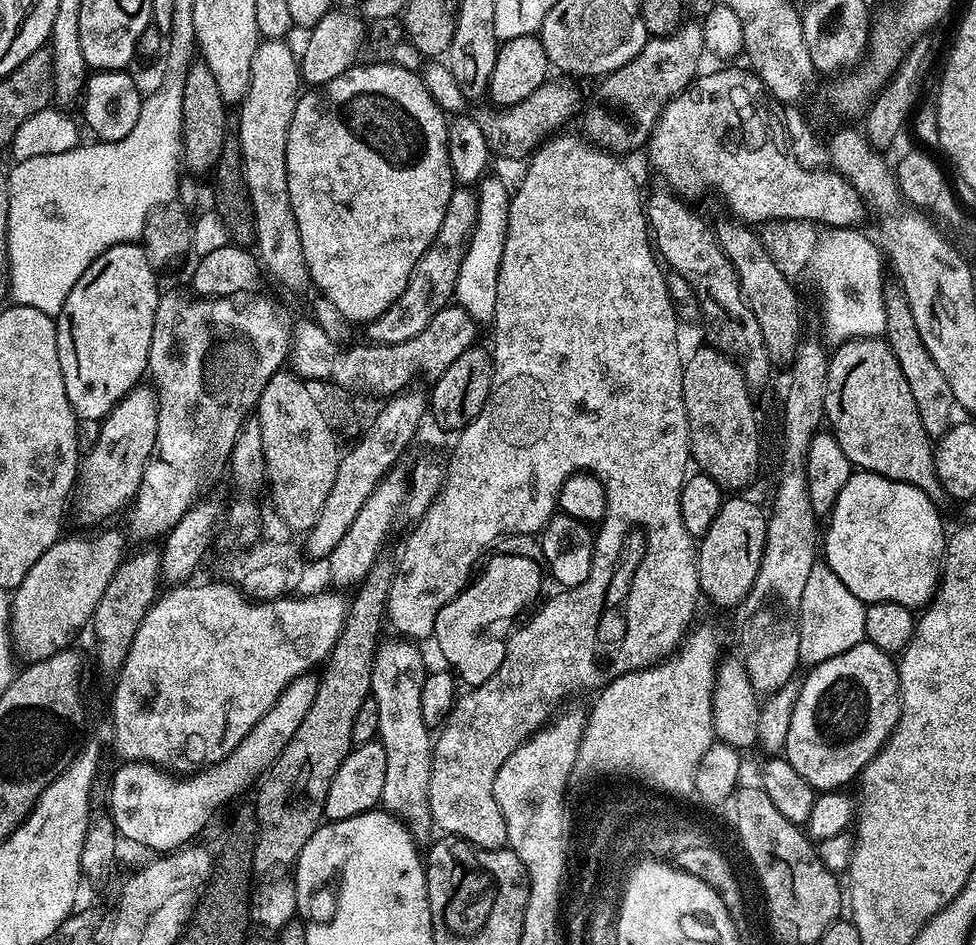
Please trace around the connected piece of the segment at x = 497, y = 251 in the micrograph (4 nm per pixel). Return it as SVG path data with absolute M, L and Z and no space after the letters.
M488 174L479 181L475 189L477 202L477 224L472 237L467 241L467 248L458 272L454 300L464 308L477 325L491 325L496 318L498 302L498 270L502 262L504 235L508 229L508 201L510 194L499 178Z

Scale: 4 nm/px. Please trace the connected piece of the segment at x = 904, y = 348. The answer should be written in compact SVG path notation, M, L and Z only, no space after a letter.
M888 282L883 287L886 326L883 339L888 342L888 349L898 358L898 366L902 366L902 375L910 386L910 394L914 394L914 406L918 406L918 418L922 418L922 426L928 435L939 438L948 431L953 419L954 401L950 394L950 385L942 378L942 370L934 366L934 358L930 358L930 350L922 342L922 334L918 334L918 326L914 326L914 310L910 310L910 302L906 298L899 283Z

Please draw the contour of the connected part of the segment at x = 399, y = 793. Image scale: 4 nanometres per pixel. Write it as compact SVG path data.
M385 639L377 647L372 671L370 694L374 702L378 702L378 741L386 752L386 778L380 804L383 811L391 812L407 826L408 833L417 845L424 846L433 839L432 832L434 833L430 810L430 770L434 736L422 720L421 709L426 669L424 656L416 649L419 647L411 639L396 639L398 640Z

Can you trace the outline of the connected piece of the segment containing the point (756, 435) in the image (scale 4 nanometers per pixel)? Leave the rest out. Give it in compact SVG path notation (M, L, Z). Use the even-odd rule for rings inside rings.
M703 347L684 360L682 394L688 419L688 451L695 467L714 478L721 490L744 490L740 488L746 487L760 472L760 428L756 425L756 408L752 405L753 393L735 360L724 356L716 348Z

